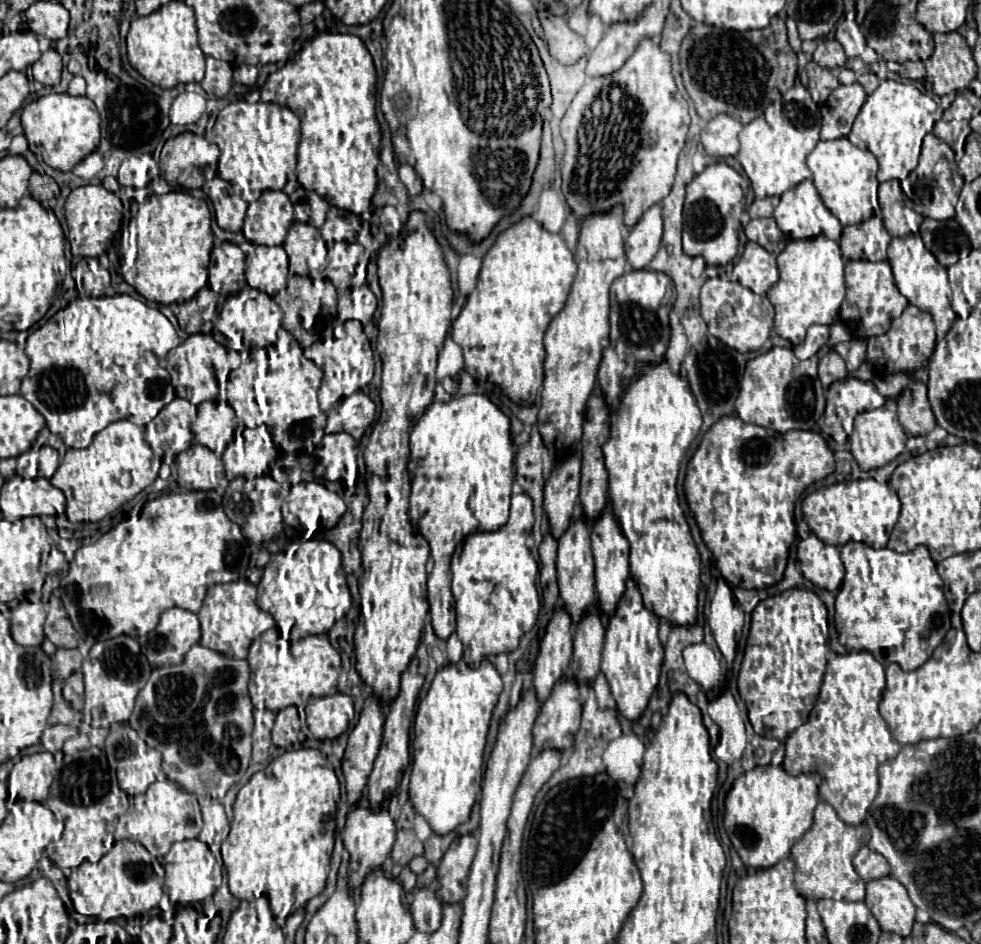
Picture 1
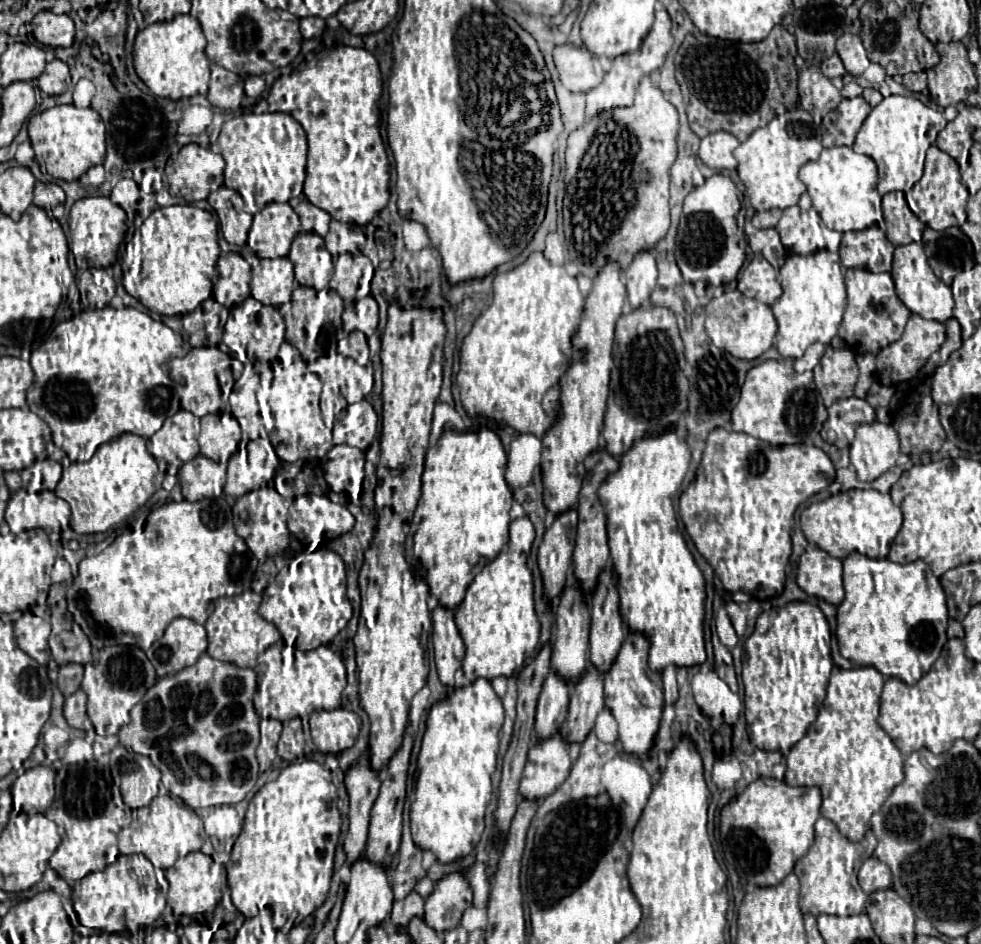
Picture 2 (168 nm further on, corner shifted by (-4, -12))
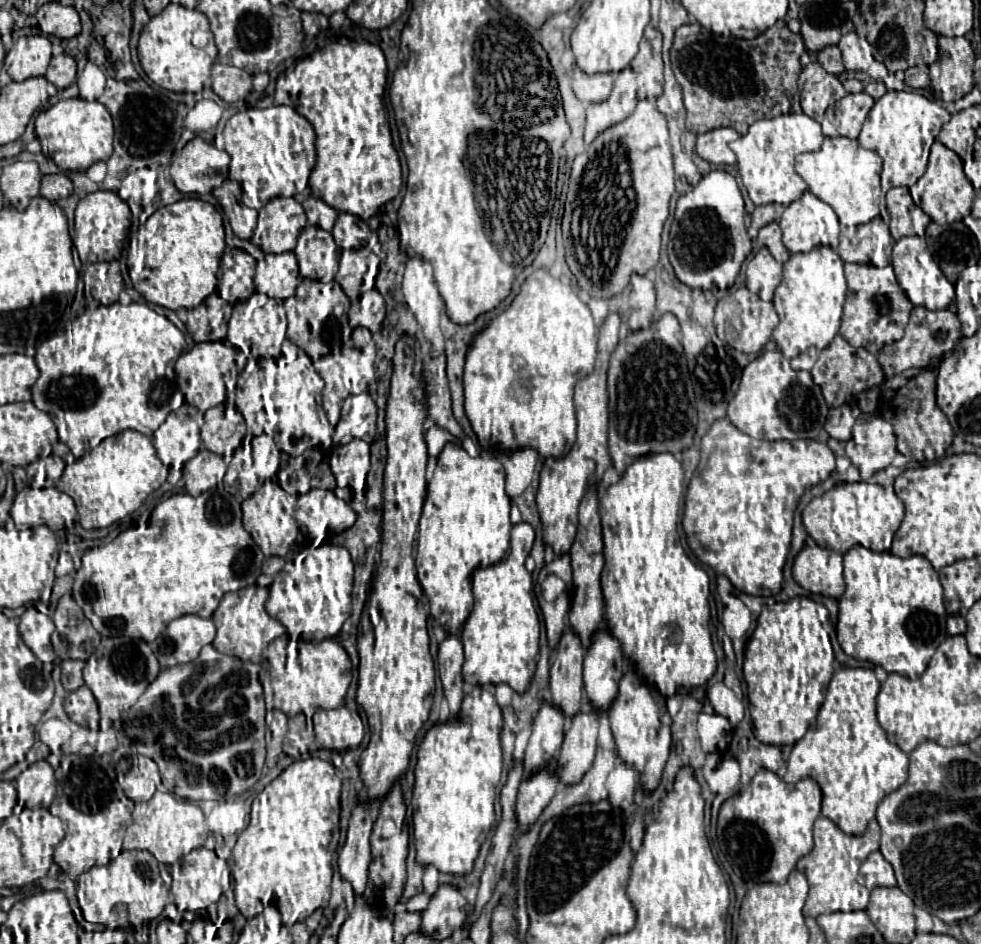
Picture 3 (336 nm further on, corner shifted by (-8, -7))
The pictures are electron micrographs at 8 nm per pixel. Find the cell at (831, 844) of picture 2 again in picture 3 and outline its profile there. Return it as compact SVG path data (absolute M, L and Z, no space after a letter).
M826 816L816 818L814 822L814 848L810 854L798 860L796 868L804 872L810 884L810 892L804 906L804 916L820 916L830 912L854 912L864 910L870 900L870 890L856 882L858 868L868 854L880 848L880 826L876 820L870 822L868 830L862 836L844 834L832 820Z

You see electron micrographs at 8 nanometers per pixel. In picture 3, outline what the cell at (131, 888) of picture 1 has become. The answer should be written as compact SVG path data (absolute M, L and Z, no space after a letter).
M122 850L108 866L94 866L80 874L76 888L83 917L88 922L104 924L108 928L142 928L160 916L168 902L168 888L160 878L158 862L146 850Z

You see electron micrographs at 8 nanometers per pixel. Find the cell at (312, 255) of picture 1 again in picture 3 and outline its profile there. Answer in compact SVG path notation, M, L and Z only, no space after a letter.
M306 226L298 238L294 254L304 278L312 278L318 282L334 280L340 256L330 232L320 230L320 226Z

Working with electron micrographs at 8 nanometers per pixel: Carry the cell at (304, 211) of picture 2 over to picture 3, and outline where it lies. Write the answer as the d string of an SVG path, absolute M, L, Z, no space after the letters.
M310 196L308 200L302 202L304 210L306 210L306 216L308 216L308 224L314 224L314 226L320 226L322 230L332 230L334 222L336 222L336 216L338 212L334 208L330 208L326 202L322 202L320 198L314 198Z

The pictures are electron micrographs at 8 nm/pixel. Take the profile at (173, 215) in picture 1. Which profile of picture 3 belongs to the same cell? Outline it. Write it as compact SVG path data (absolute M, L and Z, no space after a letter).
M184 198L158 208L145 224L138 228L134 238L130 239L127 266L133 287L152 304L178 310L178 308L196 308L206 296L216 290L218 264L224 252L224 224L222 214L200 198Z

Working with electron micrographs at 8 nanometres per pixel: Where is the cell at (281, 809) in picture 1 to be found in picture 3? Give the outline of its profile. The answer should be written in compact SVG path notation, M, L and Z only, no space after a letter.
M320 758L292 762L276 780L272 780L252 802L250 824L238 836L232 850L234 866L231 874L234 882L236 906L241 914L252 919L267 906L276 906L282 914L282 922L290 928L296 922L306 920L316 908L324 906L330 898L332 880L332 856L340 838L340 780L330 762Z

